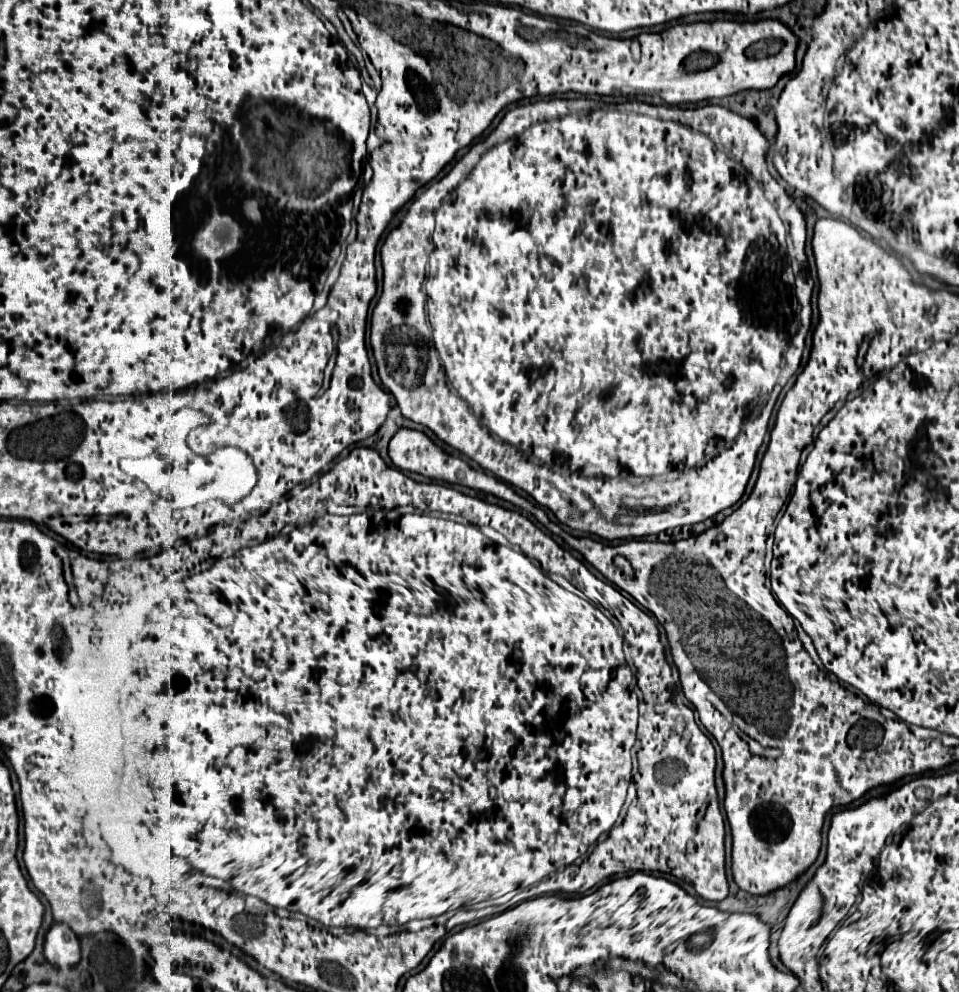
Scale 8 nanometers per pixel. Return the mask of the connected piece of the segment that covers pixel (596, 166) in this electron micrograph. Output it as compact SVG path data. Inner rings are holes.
M552 98L552 100L540 100L540 102L534 102L534 104L524 104L524 106L516 106L516 108L508 110L504 114L504 118L500 120L500 124L484 140L476 142L454 164L454 168L444 178L434 180L430 184L430 188L426 192L422 192L410 204L404 220L400 222L398 228L394 228L388 234L388 238L386 238L382 250L380 250L382 268L384 268L384 290L382 290L382 296L380 296L374 312L372 312L370 344L373 356L376 358L376 366L378 366L382 384L394 394L394 398L398 402L398 408L402 410L402 416L406 416L408 420L412 420L416 424L422 424L422 426L430 428L442 442L446 442L454 450L466 454L468 458L478 462L484 470L492 472L494 476L498 476L506 484L510 484L514 488L520 488L526 494L530 494L540 506L552 510L562 524L566 524L566 526L570 526L574 530L580 530L580 532L594 534L594 536L604 538L604 540L642 538L642 536L652 536L652 534L664 532L668 528L704 522L706 518L712 518L720 510L726 510L732 504L736 504L742 498L744 488L746 488L746 484L750 480L750 474L754 470L756 454L758 454L758 450L760 450L760 446L764 442L764 434L768 430L768 420L770 420L770 414L772 414L777 398L789 378L799 368L802 352L804 352L804 340L806 340L806 334L810 330L810 318L812 318L810 298L812 298L814 282L808 276L806 268L806 220L794 199L781 187L776 178L770 174L767 163L769 148L768 140L762 136L762 132L756 128L756 124L752 120L730 112L724 106L714 106L714 104L692 108L692 110L682 110L679 106L668 104L652 105L638 99L629 100L622 104L606 104L590 100L590 98L576 98L576 100ZM426 322L430 322L430 342L434 342L434 350L438 350L438 354L434 354L434 350L426 350ZM400 340L402 340L402 346L414 346L416 348L416 356L414 356L416 362L414 360L406 362L406 354L402 350L398 352ZM646 497L656 498L656 500L650 500L650 502L636 500L636 498L642 499ZM648 504L650 506L654 504L654 518L644 518L646 508L650 508Z

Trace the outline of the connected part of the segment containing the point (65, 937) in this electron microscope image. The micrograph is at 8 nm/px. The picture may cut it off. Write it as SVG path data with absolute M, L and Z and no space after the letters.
M54 924L44 942L44 956L54 968L74 968L80 962L80 942L66 924Z

